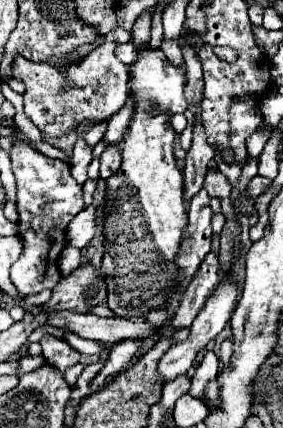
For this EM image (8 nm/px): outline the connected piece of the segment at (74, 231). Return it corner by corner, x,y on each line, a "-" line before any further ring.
94,205
86,207
82,213
78,213
78,217
74,217
74,221
70,221
70,229
66,229
66,241
70,247
76,249
84,249
92,235
94,235

